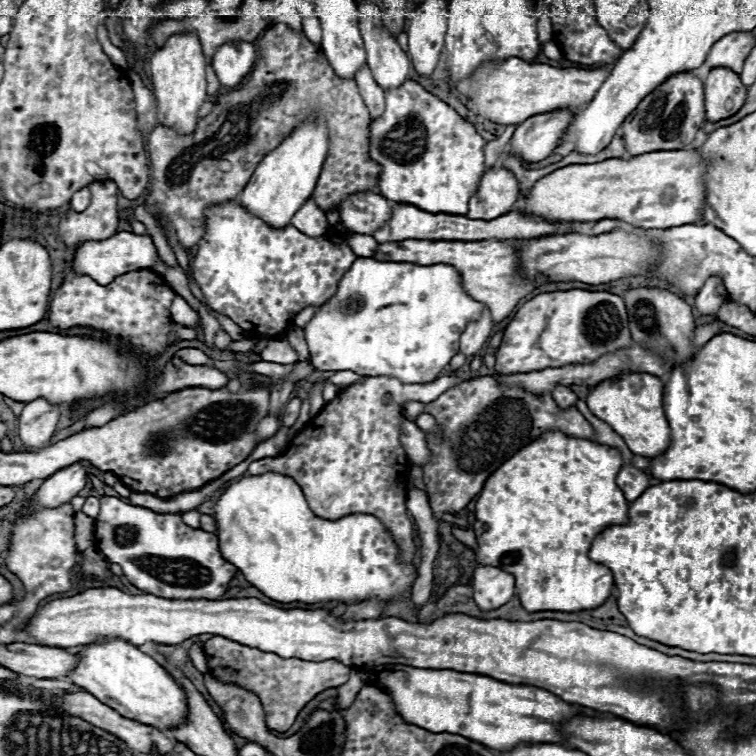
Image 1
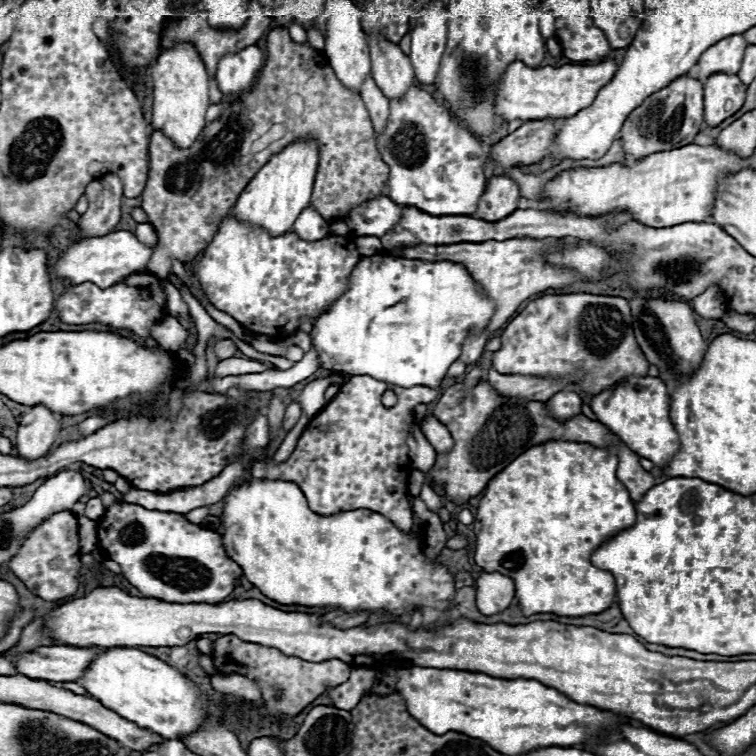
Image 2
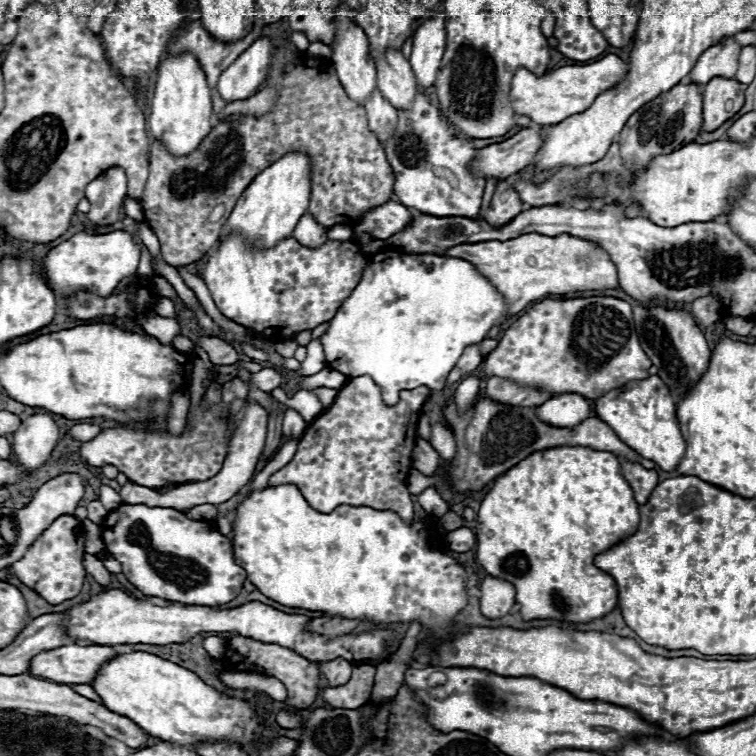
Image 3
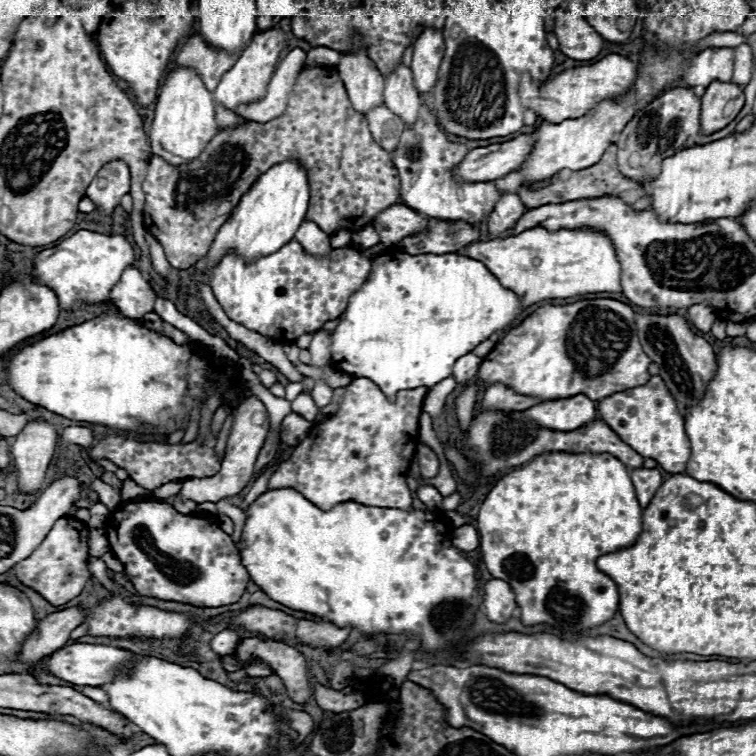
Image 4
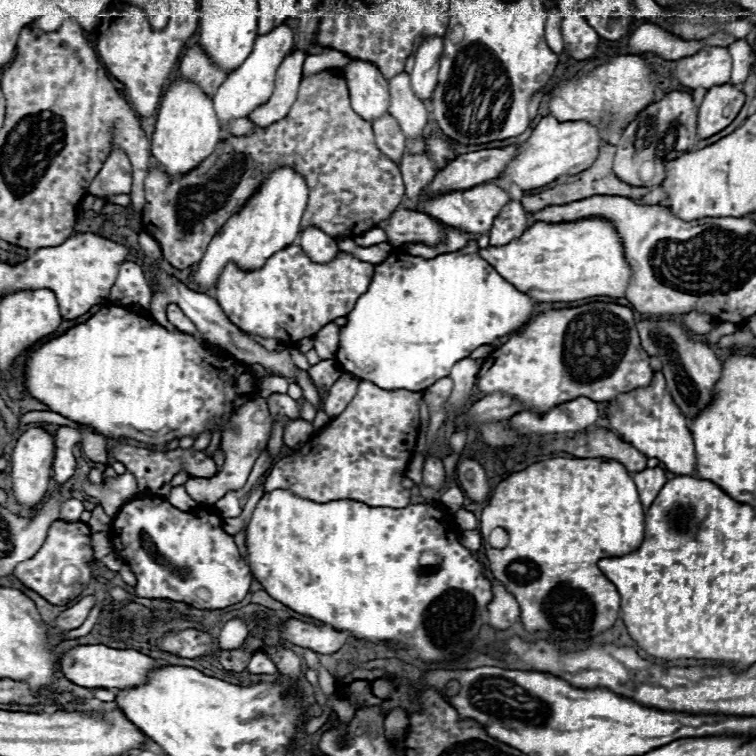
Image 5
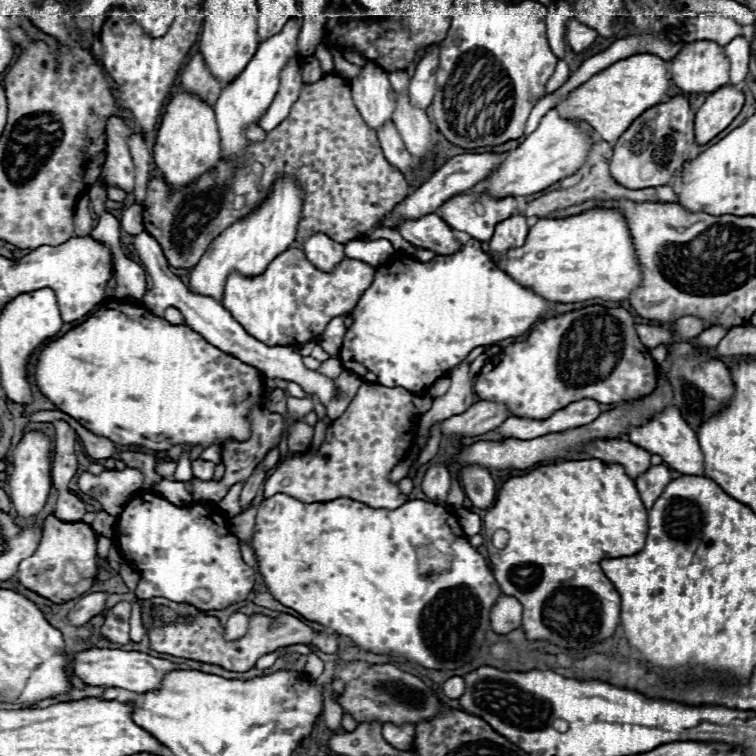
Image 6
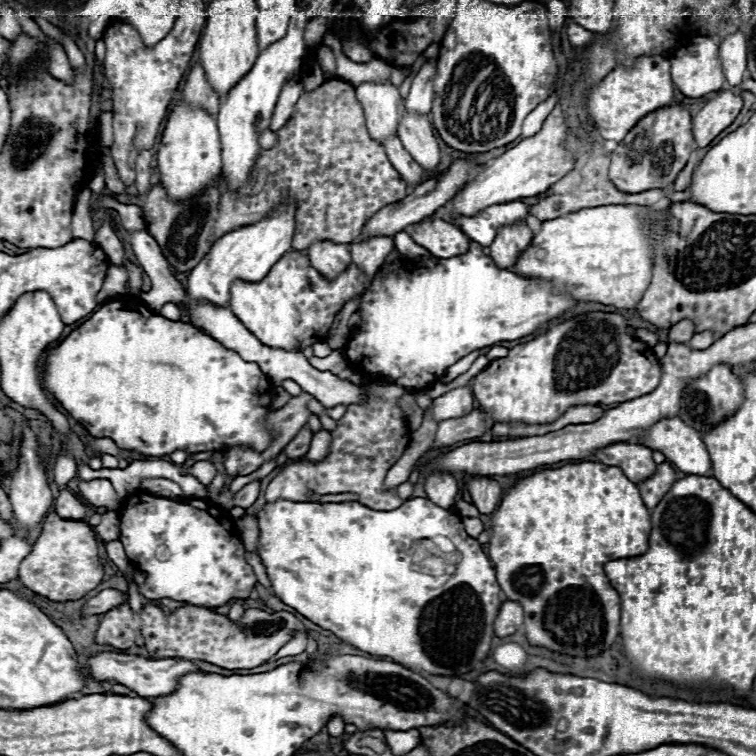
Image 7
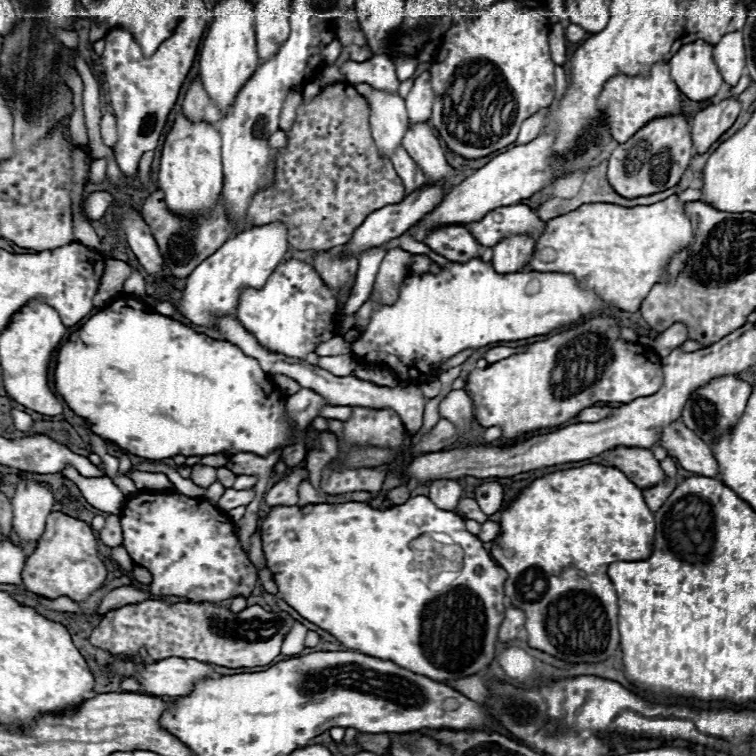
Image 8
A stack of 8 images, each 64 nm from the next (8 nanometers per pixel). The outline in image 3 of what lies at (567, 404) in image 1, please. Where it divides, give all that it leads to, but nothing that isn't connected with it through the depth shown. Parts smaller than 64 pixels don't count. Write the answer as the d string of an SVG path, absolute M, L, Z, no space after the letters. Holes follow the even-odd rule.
M558 394L538 406L538 416L552 426L570 428L590 416L590 404L580 394Z

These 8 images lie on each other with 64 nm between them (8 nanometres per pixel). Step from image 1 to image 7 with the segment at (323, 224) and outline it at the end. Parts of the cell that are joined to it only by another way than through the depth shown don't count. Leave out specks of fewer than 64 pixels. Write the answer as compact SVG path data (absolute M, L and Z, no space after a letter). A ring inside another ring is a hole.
M326 240L314 242L308 248L308 258L310 258L312 266L320 274L324 274L326 278L336 278L352 262L348 246L334 244L334 242L326 242Z

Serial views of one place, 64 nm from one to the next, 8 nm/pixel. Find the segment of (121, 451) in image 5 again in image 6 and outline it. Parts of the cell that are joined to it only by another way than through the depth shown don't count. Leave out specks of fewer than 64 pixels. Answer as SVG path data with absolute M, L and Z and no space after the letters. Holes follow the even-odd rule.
M124 450L120 452L120 460L128 466L128 468L136 468L144 474L144 482L142 482L142 488L154 488L162 476L156 472L156 466L166 462L154 454L144 454L144 452L134 452L134 450ZM196 458L190 462L192 464L192 474L194 478L200 478L200 480L212 480L214 476L214 462L204 462L202 458Z

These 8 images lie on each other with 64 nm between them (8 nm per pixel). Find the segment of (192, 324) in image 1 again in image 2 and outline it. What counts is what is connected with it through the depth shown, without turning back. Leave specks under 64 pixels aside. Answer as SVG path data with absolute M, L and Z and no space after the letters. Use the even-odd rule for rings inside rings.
M162 280L162 286L164 286L166 294L168 294L168 314L170 314L170 316L174 316L174 318L192 320L192 318L190 318L188 304L182 300L180 292L178 292L178 290L176 290L172 284L168 284L168 280Z

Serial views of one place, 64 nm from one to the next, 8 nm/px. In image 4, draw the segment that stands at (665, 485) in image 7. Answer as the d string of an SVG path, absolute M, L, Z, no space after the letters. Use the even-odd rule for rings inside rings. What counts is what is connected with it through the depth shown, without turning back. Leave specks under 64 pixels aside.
M634 468L634 472L630 472L630 478L632 478L632 484L634 484L634 490L636 490L636 498L640 502L642 508L646 508L652 500L652 496L656 494L658 486L662 484L662 476L660 476L660 470L658 468Z

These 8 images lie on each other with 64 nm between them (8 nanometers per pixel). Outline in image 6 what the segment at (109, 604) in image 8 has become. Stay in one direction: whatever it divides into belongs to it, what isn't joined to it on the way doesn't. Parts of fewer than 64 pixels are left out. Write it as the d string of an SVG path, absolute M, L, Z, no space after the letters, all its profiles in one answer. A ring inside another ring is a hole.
M94 592L84 596L70 612L68 612L68 622L72 626L82 626L86 624L90 618L94 618L96 614L100 614L102 610L106 610L106 598L108 594L104 592Z

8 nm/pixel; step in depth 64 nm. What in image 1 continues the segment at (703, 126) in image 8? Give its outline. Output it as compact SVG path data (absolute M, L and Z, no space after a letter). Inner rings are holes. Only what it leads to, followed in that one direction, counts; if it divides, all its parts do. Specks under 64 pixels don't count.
M712 68L706 82L706 118L710 122L718 122L722 118L734 116L744 100L746 86L740 82L740 76L728 68Z

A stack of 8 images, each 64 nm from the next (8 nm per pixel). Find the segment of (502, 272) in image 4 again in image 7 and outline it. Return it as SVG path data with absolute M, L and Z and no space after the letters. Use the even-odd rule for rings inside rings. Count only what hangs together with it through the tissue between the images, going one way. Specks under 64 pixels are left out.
M666 198L650 208L624 204L594 206L562 218L544 220L538 232L534 232L530 246L520 252L512 272L552 282L556 292L566 292L574 300L634 308L652 278L652 240L646 232L648 216L670 204Z

